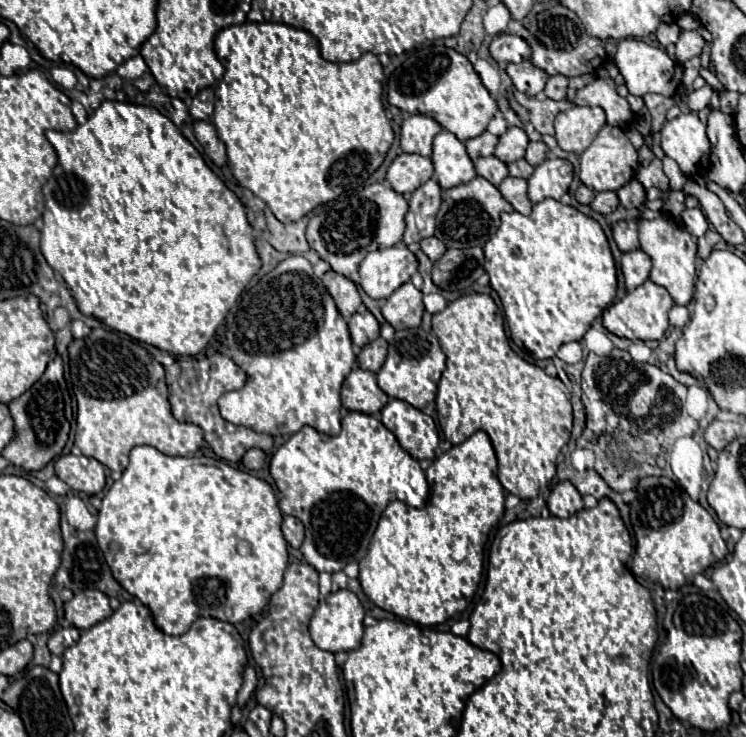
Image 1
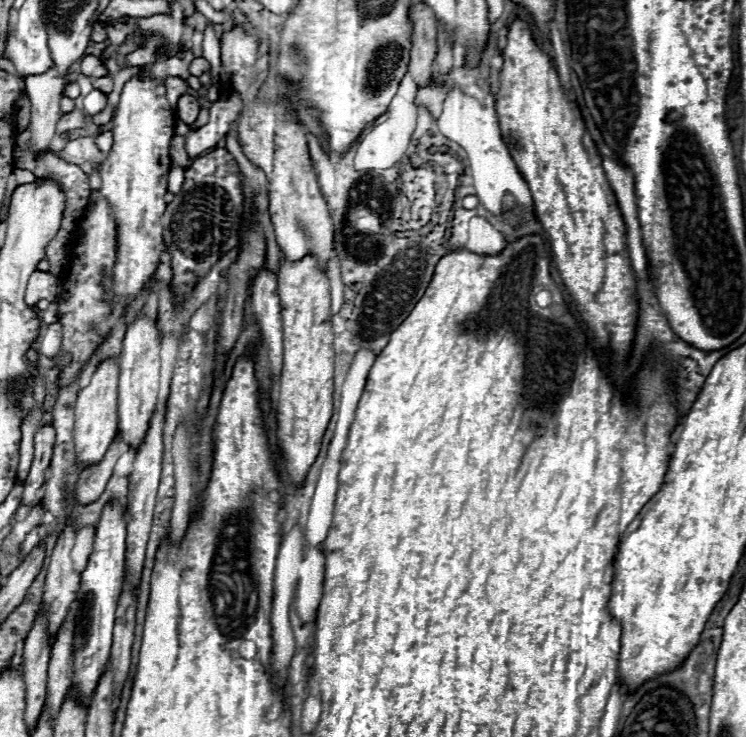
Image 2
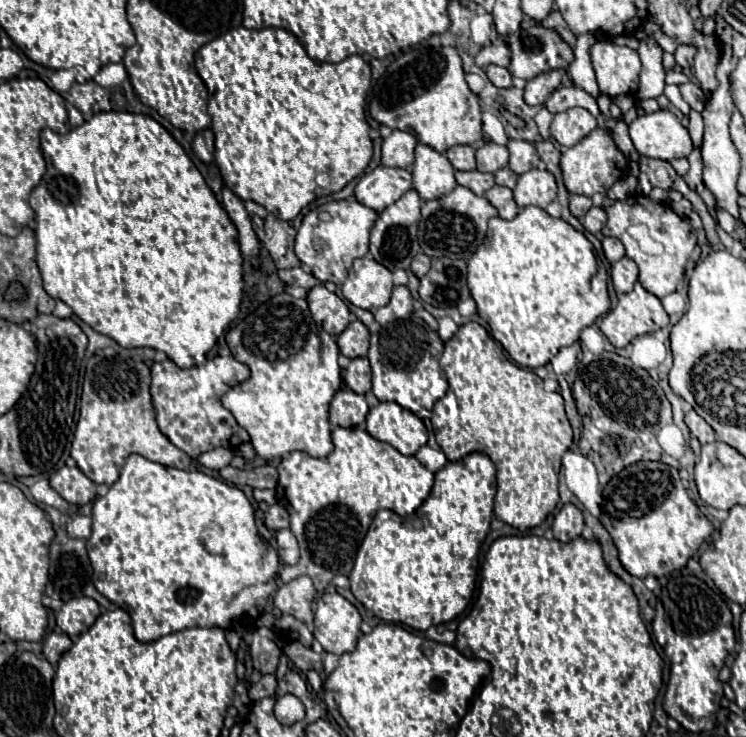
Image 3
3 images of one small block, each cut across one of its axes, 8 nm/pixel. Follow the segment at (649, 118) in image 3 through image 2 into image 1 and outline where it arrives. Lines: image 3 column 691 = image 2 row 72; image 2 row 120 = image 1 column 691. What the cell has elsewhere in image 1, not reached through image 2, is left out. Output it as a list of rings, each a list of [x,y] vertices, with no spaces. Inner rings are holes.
[[[680,114],[666,122],[660,136],[664,154],[674,158],[686,176],[708,172],[710,140],[706,136],[706,124],[698,118],[698,114]]]

